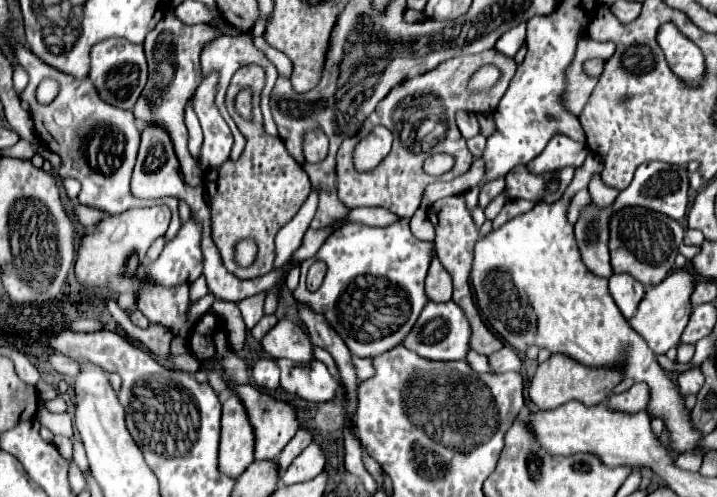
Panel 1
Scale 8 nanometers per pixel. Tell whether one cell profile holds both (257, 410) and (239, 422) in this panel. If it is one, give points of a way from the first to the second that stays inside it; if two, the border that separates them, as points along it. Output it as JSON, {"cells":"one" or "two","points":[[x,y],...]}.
{"cells":"two","points":[[234,392],[240,397],[240,400],[243,400],[244,406],[247,408],[248,411],[248,416],[252,421],[252,426],[255,428],[255,459]]}

